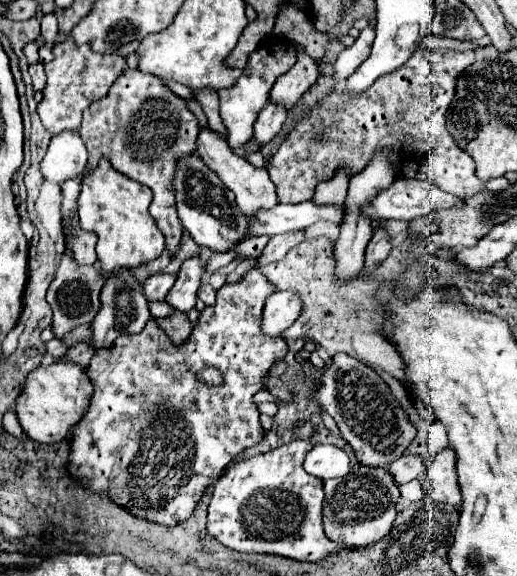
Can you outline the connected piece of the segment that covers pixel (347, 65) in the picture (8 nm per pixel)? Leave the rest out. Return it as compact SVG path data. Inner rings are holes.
M374 25L362 29L358 39L354 41L354 45L346 47L338 55L338 61L334 65L334 79L336 81L344 81L362 61L366 61L366 57L370 55L370 49L372 49L372 41L374 41Z

